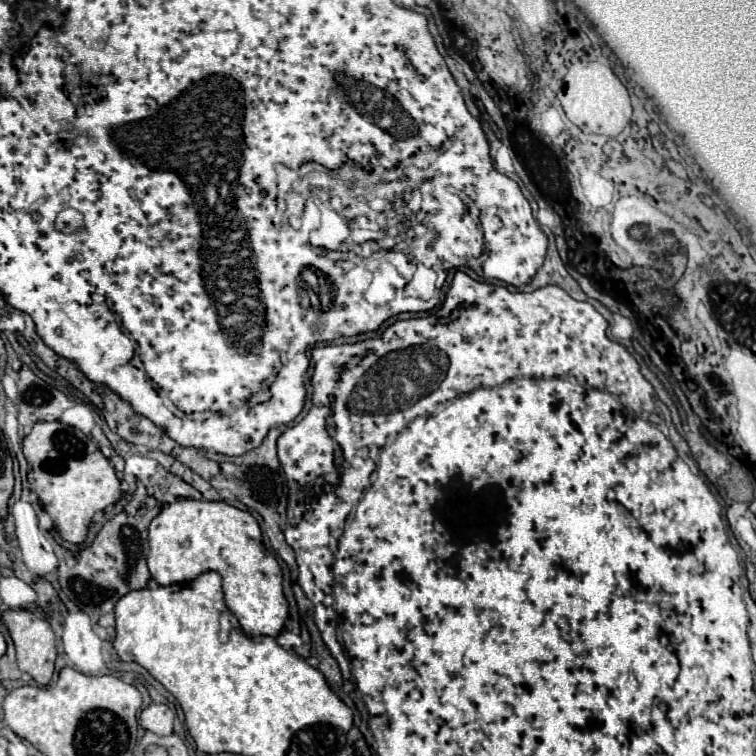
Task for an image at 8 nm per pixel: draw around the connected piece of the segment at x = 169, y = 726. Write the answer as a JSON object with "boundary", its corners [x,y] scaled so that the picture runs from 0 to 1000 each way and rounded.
{"boundary":[[[205,929],[197,931],[184,947],[184,958],[192,966],[205,968],[208,974],[229,971],[229,952],[231,952],[231,942],[221,931],[205,931]]]}

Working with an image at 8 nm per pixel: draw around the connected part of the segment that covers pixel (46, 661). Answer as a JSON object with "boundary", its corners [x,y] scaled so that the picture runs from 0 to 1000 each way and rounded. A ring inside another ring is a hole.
{"boundary":[[[9,807],[4,812],[4,823],[7,823],[7,828],[12,833],[12,841],[15,841],[15,847],[20,852],[20,860],[22,860],[25,886],[41,892],[41,897],[49,905],[62,907],[67,902],[70,878],[73,878],[73,868],[75,868],[75,860],[73,860],[73,839],[70,839],[65,823],[57,820],[57,817],[49,817],[38,807]]]}

